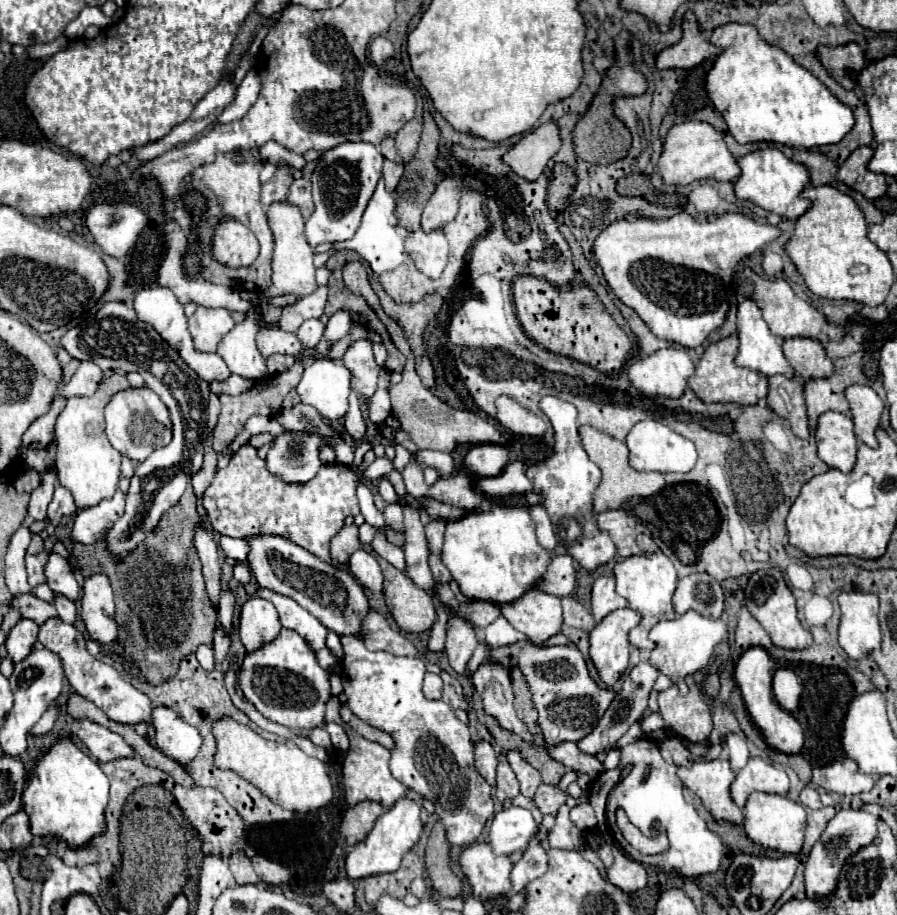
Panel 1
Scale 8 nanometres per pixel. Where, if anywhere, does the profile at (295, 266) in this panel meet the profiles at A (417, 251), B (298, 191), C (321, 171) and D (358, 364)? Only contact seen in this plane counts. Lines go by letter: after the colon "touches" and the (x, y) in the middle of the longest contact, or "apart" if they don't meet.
A: apart
B: touches (297, 207)
C: touches (305, 235)
D: apart

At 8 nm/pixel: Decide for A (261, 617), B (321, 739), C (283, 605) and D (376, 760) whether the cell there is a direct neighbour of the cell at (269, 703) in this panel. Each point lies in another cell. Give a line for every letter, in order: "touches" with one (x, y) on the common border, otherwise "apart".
A: touches (265, 644)
B: touches (314, 727)
C: touches (301, 637)
D: touches (325, 708)

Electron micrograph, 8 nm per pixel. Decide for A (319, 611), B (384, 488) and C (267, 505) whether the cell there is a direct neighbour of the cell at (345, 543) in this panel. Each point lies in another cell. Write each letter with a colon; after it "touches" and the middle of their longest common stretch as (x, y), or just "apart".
A: touches (339, 565)
B: apart
C: touches (329, 545)

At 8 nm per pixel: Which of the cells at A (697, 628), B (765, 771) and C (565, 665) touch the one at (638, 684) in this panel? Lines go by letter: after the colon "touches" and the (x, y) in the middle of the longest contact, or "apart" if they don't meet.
A: touches (652, 665)
B: apart
C: touches (599, 718)

